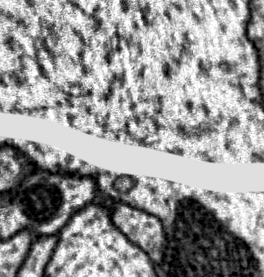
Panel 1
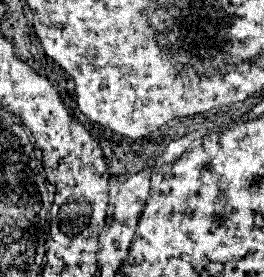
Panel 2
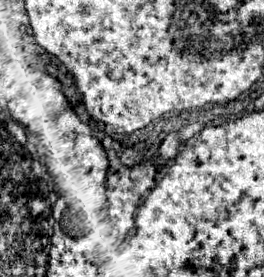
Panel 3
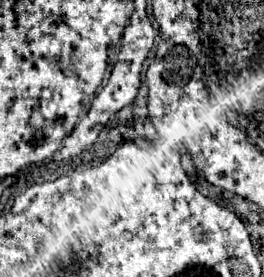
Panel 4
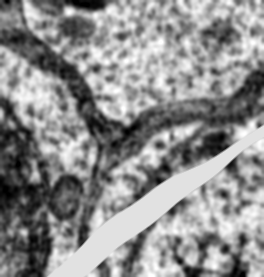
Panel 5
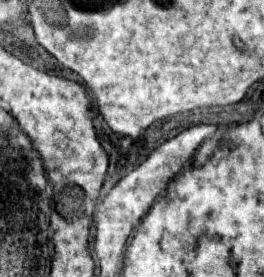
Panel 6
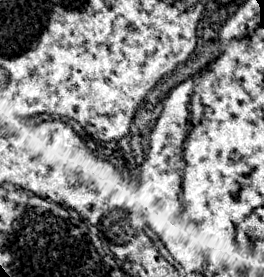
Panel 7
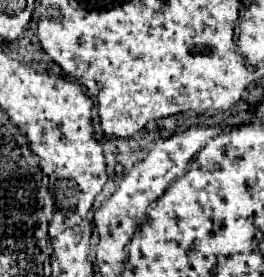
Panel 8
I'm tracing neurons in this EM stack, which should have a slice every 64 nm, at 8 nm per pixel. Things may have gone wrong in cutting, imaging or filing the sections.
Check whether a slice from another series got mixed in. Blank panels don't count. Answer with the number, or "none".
1

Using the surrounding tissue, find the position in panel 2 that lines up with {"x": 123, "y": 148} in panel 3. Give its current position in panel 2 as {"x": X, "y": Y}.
{"x": 125, "y": 153}

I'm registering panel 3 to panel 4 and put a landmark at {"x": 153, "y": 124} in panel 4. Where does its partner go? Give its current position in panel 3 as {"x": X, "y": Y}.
{"x": 103, "y": 149}

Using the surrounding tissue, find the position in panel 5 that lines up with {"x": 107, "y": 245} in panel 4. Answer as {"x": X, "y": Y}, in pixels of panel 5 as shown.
{"x": 166, "y": 23}

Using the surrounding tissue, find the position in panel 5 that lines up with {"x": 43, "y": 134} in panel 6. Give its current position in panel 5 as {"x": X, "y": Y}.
{"x": 38, "y": 128}

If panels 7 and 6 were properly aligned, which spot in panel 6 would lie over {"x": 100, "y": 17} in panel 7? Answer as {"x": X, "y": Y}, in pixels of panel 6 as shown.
{"x": 175, "y": 24}

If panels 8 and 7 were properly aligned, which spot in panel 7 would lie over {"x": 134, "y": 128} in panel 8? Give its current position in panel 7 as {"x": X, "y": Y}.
{"x": 123, "y": 126}

